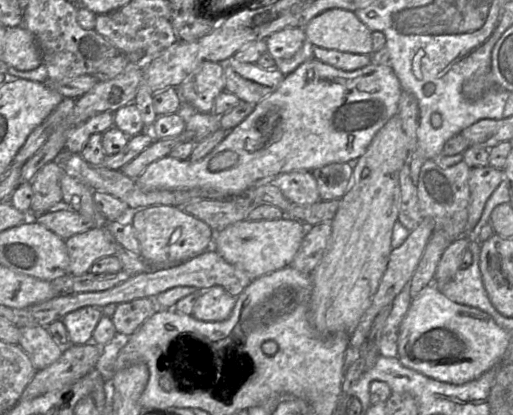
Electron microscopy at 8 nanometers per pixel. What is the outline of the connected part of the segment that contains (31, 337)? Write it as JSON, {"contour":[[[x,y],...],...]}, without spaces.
{"contour":[[[22,327],[18,342],[36,370],[44,369],[59,359],[63,352],[46,327]]]}

